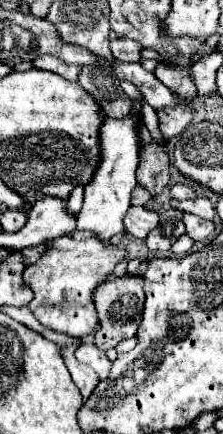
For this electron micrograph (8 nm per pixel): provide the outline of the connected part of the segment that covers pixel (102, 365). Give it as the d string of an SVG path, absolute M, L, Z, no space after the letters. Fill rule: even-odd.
M83 343L83 345L77 347L75 357L77 357L77 361L81 361L81 363L93 367L101 381L107 379L107 375L109 375L109 371L111 371L111 365L113 365L113 363L107 359L105 353L101 353L99 347L95 347L93 343Z

